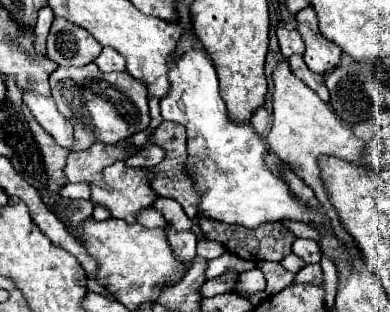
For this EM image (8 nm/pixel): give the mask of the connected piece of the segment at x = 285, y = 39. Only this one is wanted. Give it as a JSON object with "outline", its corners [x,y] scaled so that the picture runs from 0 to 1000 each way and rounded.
{"outline":[[[731,87],[710,93],[710,125],[715,125],[715,151],[721,151],[721,176],[736,189],[751,170],[777,176],[782,170],[782,138],[767,112],[767,99],[736,99]]]}

